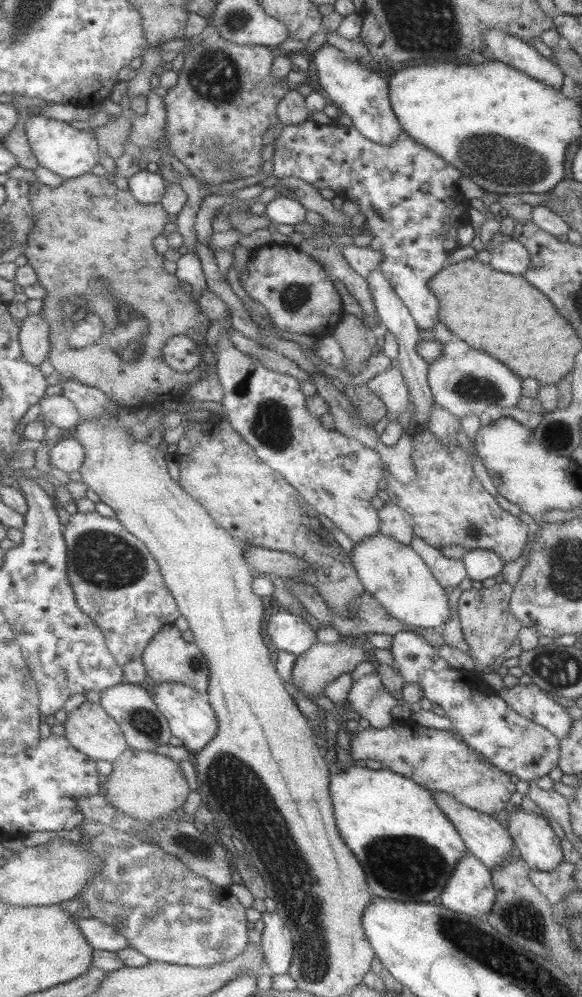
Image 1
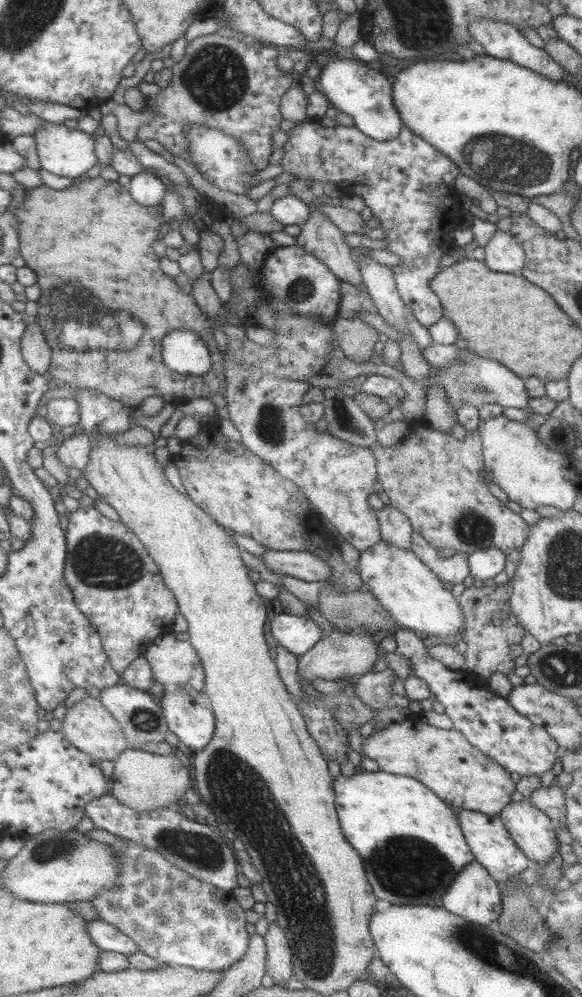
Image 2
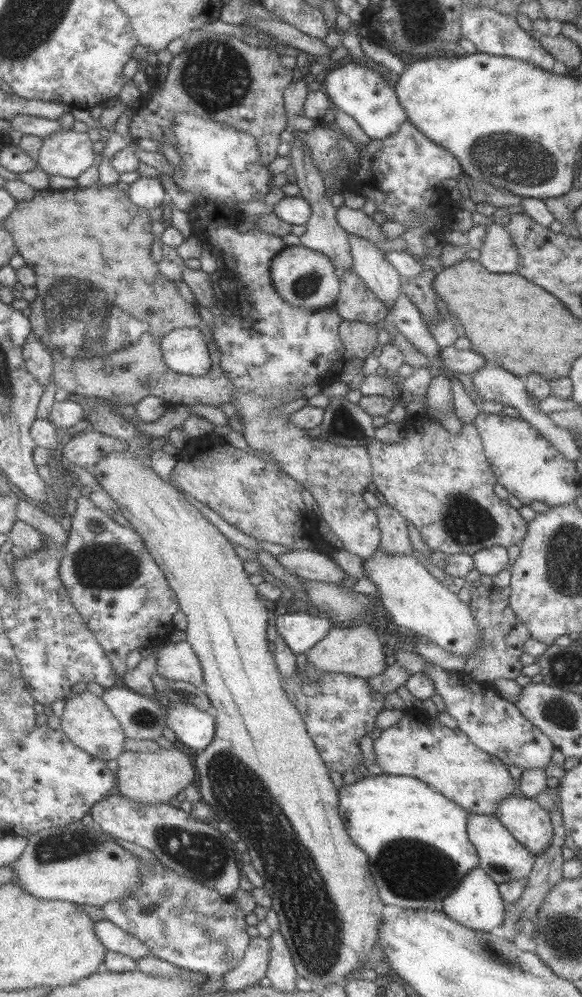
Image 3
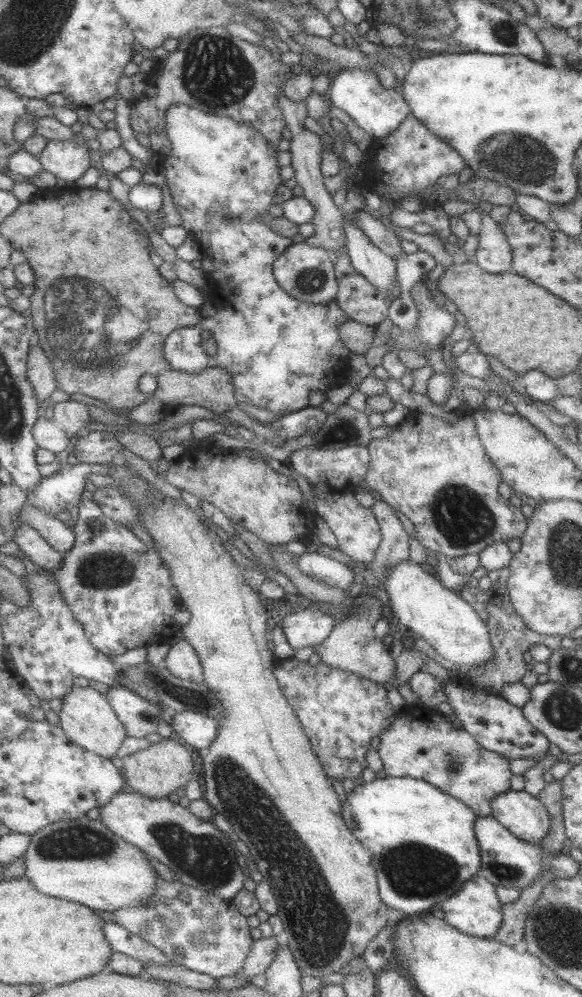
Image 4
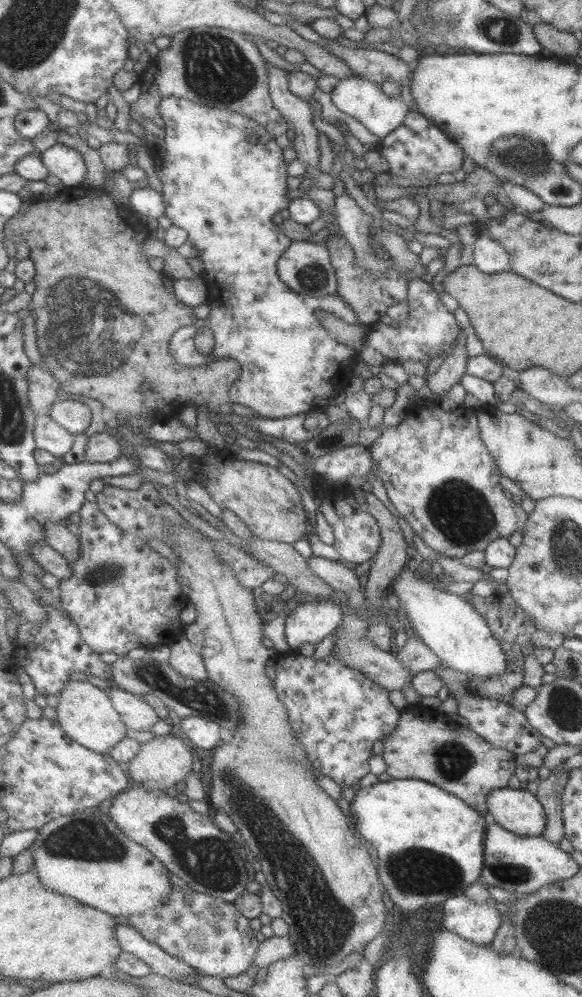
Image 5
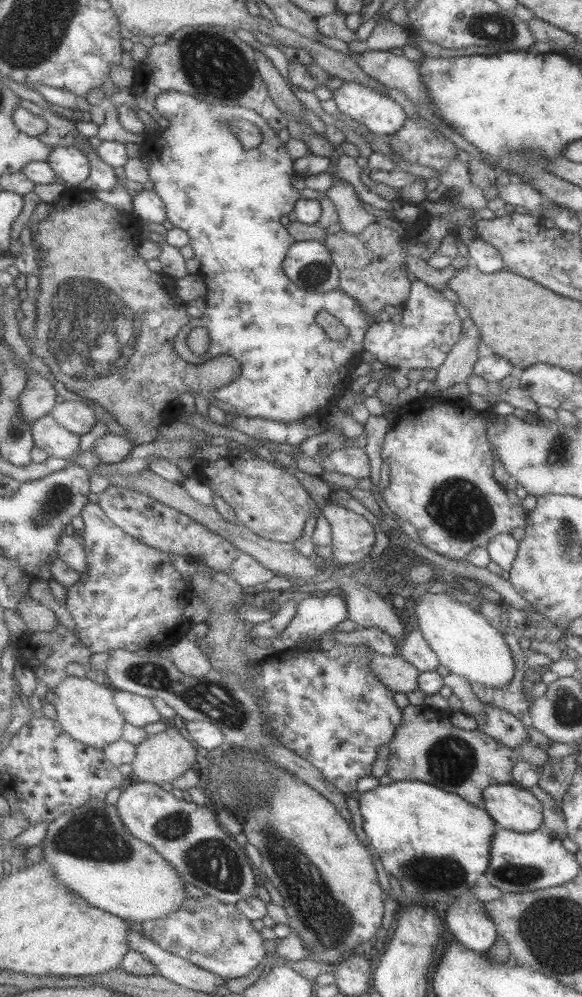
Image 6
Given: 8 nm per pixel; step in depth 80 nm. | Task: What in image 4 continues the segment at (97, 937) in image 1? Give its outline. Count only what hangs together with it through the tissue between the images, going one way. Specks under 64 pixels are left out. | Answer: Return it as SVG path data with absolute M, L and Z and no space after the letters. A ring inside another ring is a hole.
M115 920L104 924L104 933L112 944L114 952L125 954L143 963L164 965L173 963L160 948L129 932L128 928Z

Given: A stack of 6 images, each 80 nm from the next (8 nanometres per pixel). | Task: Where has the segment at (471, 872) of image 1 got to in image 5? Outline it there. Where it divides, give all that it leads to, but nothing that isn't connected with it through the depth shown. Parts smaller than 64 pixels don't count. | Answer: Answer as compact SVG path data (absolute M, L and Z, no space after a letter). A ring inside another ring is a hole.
M479 881L470 884L461 894L445 899L437 908L442 912L441 926L457 933L465 940L473 941L476 945L489 945L501 924L498 903L491 898L486 890L487 884Z

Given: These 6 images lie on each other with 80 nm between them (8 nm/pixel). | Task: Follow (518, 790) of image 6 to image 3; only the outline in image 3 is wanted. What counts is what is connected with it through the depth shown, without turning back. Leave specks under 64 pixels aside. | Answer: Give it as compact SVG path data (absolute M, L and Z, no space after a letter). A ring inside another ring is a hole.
M511 794L498 804L494 815L534 858L549 847L553 836L550 814L533 798Z

